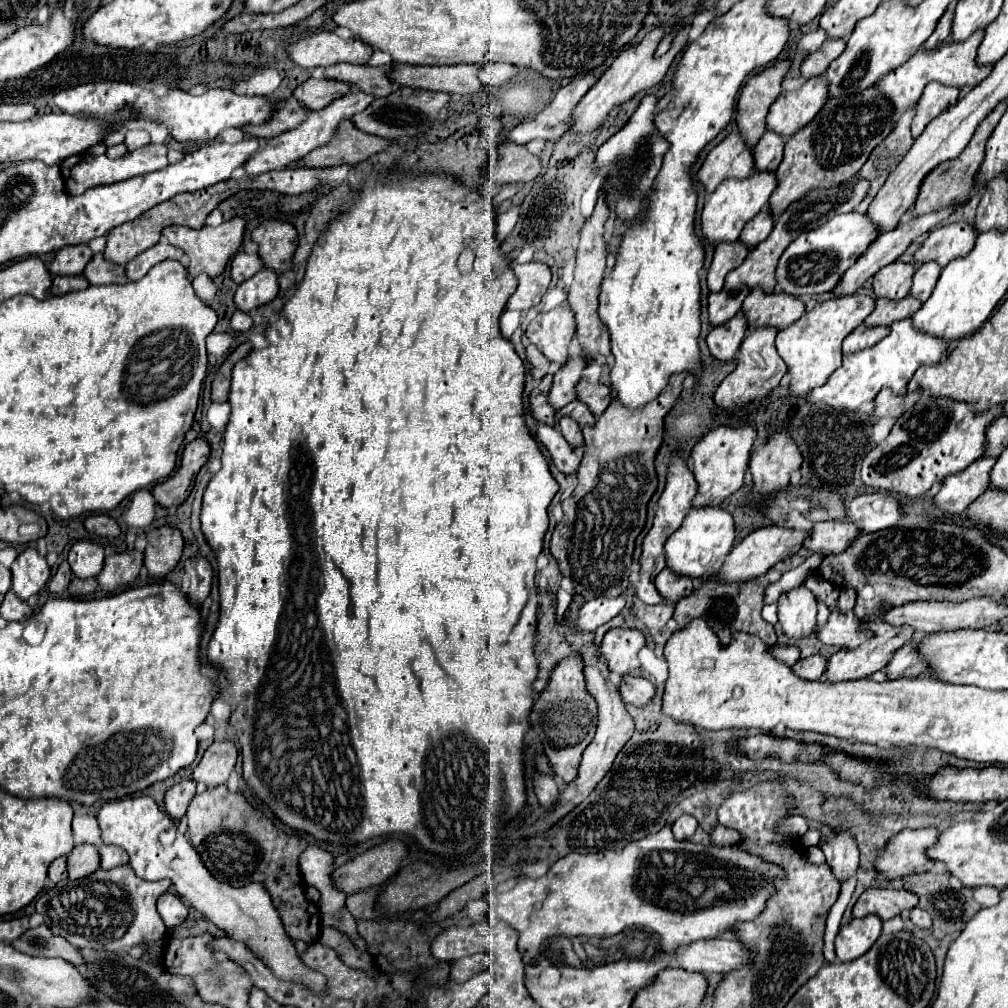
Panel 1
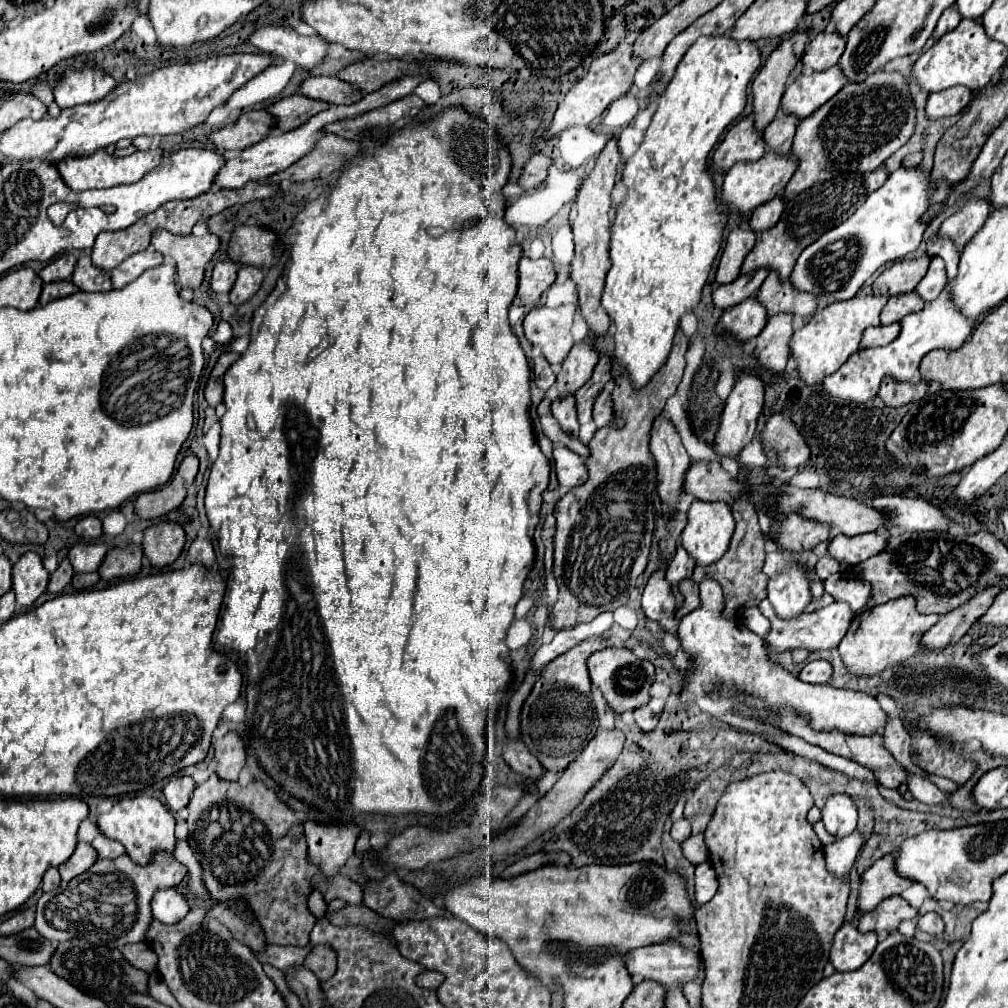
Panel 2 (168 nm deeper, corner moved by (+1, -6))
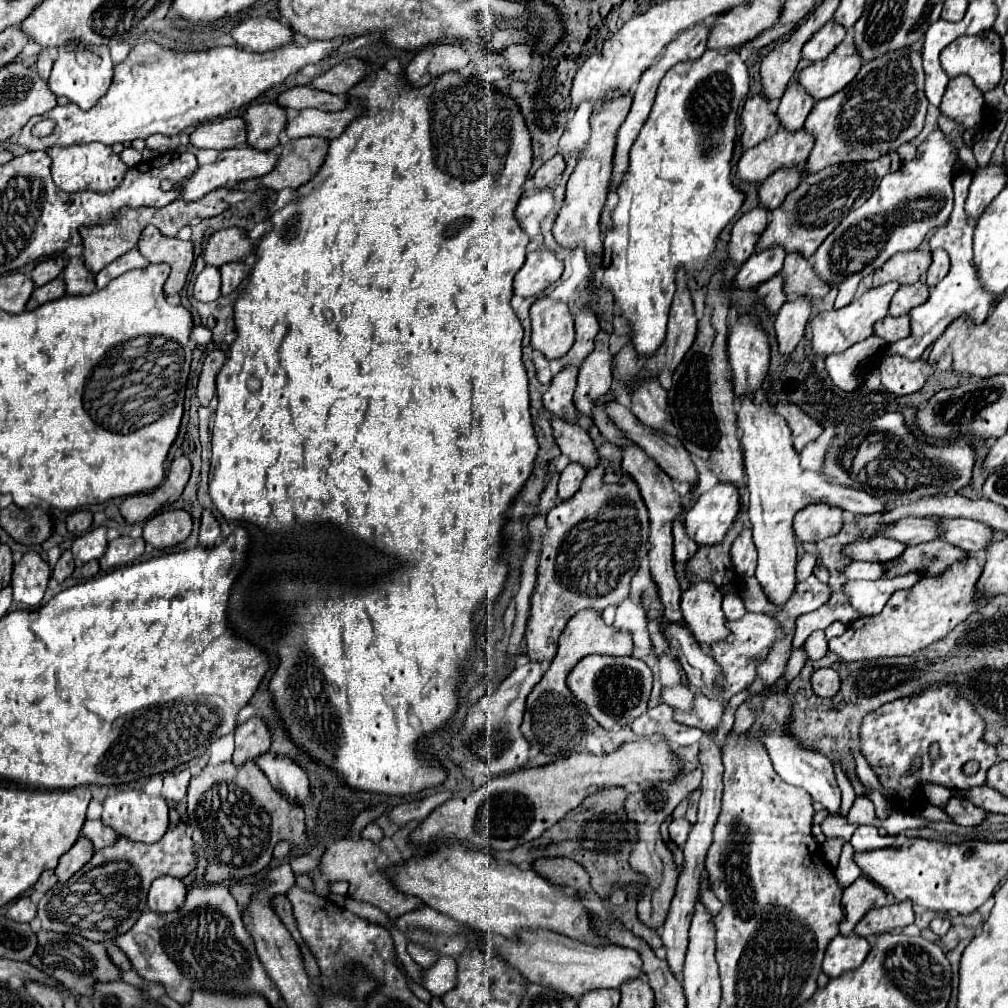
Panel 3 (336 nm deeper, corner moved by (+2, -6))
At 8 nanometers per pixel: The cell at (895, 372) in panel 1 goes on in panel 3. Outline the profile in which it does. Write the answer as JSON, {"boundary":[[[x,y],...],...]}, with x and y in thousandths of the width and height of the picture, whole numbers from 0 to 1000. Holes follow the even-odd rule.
{"boundary":[[[954,169],[954,173],[948,171],[946,175],[946,208],[944,208],[944,214],[942,218],[929,228],[929,232],[923,236],[923,246],[929,248],[929,246],[937,246],[940,252],[942,252],[942,270],[937,278],[933,278],[925,288],[923,288],[923,296],[905,306],[903,308],[903,315],[905,315],[905,331],[897,337],[891,337],[887,341],[883,341],[879,347],[877,347],[877,353],[879,351],[893,351],[893,353],[899,353],[901,357],[911,357],[915,355],[915,349],[919,347],[919,343],[923,343],[937,327],[938,323],[958,312],[958,313],[964,313],[966,319],[976,319],[978,313],[980,313],[980,308],[982,304],[986,302],[986,292],[982,292],[976,284],[972,284],[970,280],[970,270],[966,268],[966,252],[964,252],[964,232],[966,232],[966,224],[968,224],[968,218],[960,216],[958,210],[956,210],[956,200],[958,200],[958,194],[960,194],[960,185],[964,181],[964,173],[962,169]]]}

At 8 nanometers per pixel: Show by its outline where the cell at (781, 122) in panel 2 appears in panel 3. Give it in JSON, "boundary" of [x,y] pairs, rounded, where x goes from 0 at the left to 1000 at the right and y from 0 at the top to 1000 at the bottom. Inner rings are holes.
{"boundary":[[[794,83],[782,85],[778,95],[774,97],[774,105],[770,111],[774,117],[774,123],[780,125],[780,129],[794,129],[806,109],[808,101],[810,99],[804,93],[800,93],[800,89],[796,89]]]}

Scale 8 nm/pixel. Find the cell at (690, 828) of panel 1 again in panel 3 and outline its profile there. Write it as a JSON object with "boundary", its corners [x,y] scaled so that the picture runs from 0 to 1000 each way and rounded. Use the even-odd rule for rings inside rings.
{"boundary":[[[675,812],[675,813],[667,813],[665,819],[663,819],[663,825],[665,825],[665,833],[671,837],[671,839],[677,839],[677,835],[681,835],[683,831],[683,825],[685,825],[685,815],[681,812]]]}

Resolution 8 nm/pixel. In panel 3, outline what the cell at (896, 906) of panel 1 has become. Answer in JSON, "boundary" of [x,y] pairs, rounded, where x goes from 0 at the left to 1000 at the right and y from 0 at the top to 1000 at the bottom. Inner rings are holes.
{"boundary":[[[897,893],[891,897],[875,899],[863,903],[849,919],[847,927],[859,931],[863,927],[875,927],[875,925],[887,925],[889,921],[897,921],[907,915],[907,903],[905,895]]]}

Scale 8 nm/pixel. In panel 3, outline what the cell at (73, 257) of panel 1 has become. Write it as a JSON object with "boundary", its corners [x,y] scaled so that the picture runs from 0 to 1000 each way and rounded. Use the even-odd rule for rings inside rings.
{"boundary":[[[52,254],[44,260],[38,260],[36,266],[32,268],[32,276],[34,276],[34,282],[36,284],[42,284],[42,282],[48,282],[50,278],[58,276],[62,272],[65,264],[65,258],[62,254]]]}

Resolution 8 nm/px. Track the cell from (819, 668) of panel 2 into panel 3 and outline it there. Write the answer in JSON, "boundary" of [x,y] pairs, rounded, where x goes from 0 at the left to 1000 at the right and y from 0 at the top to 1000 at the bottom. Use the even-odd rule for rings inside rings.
{"boundary":[[[813,663],[806,669],[806,683],[815,692],[827,692],[827,688],[831,688],[831,681],[833,671],[825,663]]]}

